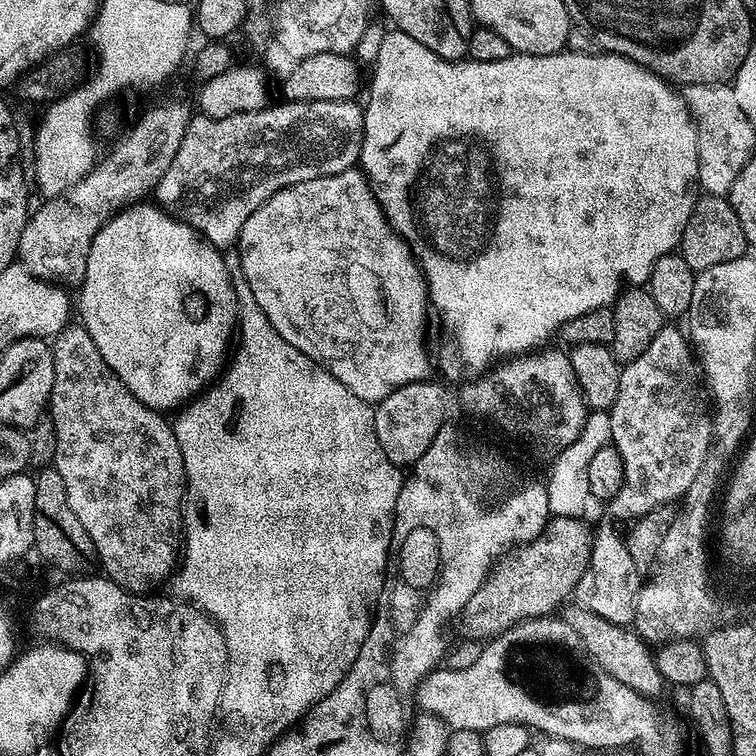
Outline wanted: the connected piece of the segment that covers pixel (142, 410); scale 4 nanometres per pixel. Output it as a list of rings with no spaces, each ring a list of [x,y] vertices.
[[[79,322],[69,323],[60,329],[51,341],[52,358],[54,364],[54,386],[48,399],[46,409],[54,426],[56,435],[56,450],[54,453],[54,467],[58,474],[62,474],[62,483],[66,486],[66,498],[70,498],[70,510],[78,517],[78,522],[82,522],[82,527],[86,529],[86,534],[90,534],[90,542],[94,542],[94,550],[100,559],[99,567],[103,575],[116,583],[117,589],[124,592],[135,592],[137,594],[148,594],[153,591],[152,580],[167,581],[169,577],[177,571],[178,561],[182,556],[182,521],[184,518],[184,463],[182,462],[182,450],[176,441],[176,430],[171,423],[168,424],[163,415],[155,408],[148,408],[130,390],[126,390],[124,385],[116,375],[106,366],[102,354],[98,354],[98,346],[94,346],[94,338]]]

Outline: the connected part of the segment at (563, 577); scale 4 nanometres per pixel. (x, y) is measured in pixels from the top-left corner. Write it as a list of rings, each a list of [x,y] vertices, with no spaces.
[[[558,516],[549,519],[540,536],[527,541],[511,550],[505,551],[491,565],[490,571],[484,577],[484,581],[468,602],[464,604],[464,610],[458,617],[461,637],[470,640],[487,642],[494,636],[500,636],[514,625],[521,624],[524,620],[533,620],[535,616],[547,616],[555,613],[556,607],[564,599],[571,597],[576,590],[576,584],[582,578],[586,566],[590,562],[592,553],[593,529],[584,525],[585,521],[578,516]]]

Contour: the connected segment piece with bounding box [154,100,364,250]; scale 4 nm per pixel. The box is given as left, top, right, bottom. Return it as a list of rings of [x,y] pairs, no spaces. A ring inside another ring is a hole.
[[[289,100],[279,103],[273,103],[257,112],[232,112],[226,118],[218,118],[217,120],[203,114],[193,115],[189,119],[188,129],[178,146],[178,152],[174,154],[174,160],[170,162],[170,166],[156,184],[154,189],[155,203],[163,208],[169,216],[177,217],[185,224],[190,225],[194,231],[200,233],[216,248],[228,250],[231,244],[233,247],[239,241],[240,231],[246,218],[250,218],[250,214],[254,214],[254,210],[258,210],[258,206],[262,206],[262,202],[269,200],[277,190],[298,182],[306,182],[310,178],[338,174],[342,170],[353,167],[359,161],[362,138],[364,137],[364,110],[356,100]]]

